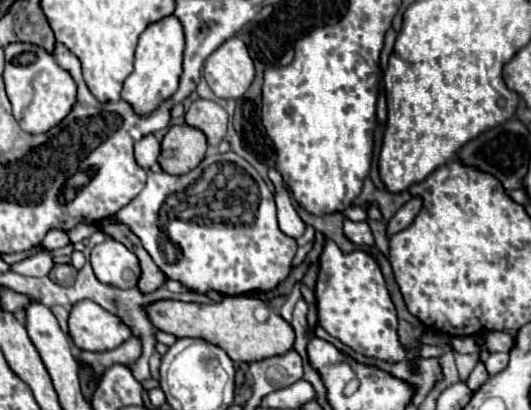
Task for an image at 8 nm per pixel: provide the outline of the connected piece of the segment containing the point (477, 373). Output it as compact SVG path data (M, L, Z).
M478 362L476 364L476 368L472 370L472 374L470 374L470 378L468 378L468 388L470 390L478 390L484 382L486 382L486 378L488 378L488 372L486 372L486 368L484 368L484 364L482 362Z

